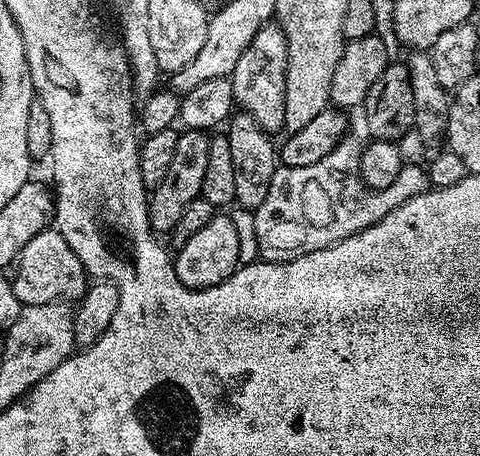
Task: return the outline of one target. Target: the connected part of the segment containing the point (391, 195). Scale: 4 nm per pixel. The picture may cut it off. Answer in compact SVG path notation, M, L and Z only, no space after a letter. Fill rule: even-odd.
M347 137L340 140L328 157L316 161L316 165L279 166L275 170L264 205L252 215L254 243L265 262L287 263L344 241L376 225L376 221L388 217L404 201L412 201L412 197L431 190L430 176L422 165L403 166L396 181L386 189L373 191L366 187L358 172L363 148L362 143Z

